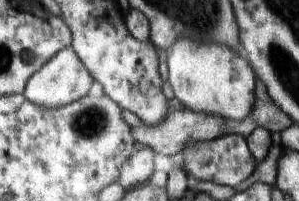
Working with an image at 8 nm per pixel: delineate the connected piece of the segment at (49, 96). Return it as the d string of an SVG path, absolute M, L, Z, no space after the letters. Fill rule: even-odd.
M70 46L69 48L61 49L52 60L42 65L40 69L36 70L36 73L30 76L23 94L26 100L36 105L58 109L59 107L73 104L84 96L88 96L88 91L93 82L93 75L86 69L81 58L77 56L76 50Z

